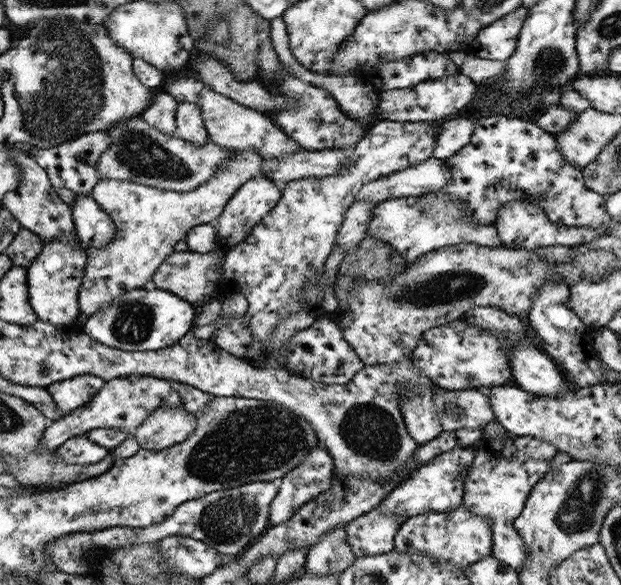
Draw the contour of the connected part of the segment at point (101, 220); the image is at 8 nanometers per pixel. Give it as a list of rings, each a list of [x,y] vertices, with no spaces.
[[[91,194],[79,195],[73,204],[76,233],[85,248],[107,246],[115,236],[116,226],[112,218],[99,207]]]

